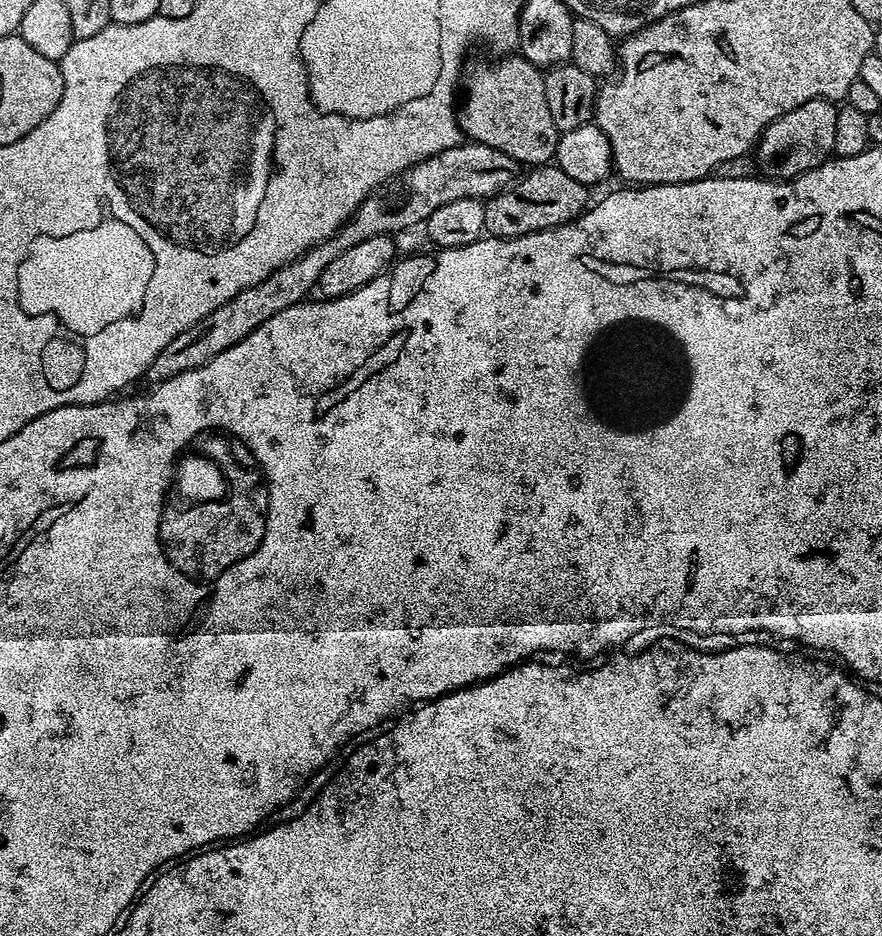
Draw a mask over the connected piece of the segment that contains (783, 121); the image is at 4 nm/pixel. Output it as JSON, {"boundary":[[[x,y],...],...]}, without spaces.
{"boundary":[[[811,100],[767,124],[754,149],[754,157],[764,171],[761,173],[779,182],[795,180],[820,167],[833,155],[834,126],[838,122],[836,109],[831,100]]]}

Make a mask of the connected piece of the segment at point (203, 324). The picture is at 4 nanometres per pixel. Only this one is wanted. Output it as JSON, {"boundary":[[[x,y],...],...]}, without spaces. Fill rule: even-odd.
{"boundary":[[[461,142],[437,156],[427,156],[419,160],[412,168],[407,168],[399,176],[388,181],[382,188],[375,189],[363,202],[352,219],[323,244],[304,252],[297,260],[272,272],[262,282],[242,290],[218,310],[206,314],[194,326],[182,330],[178,338],[166,342],[162,350],[150,362],[146,373],[149,385],[155,386],[166,382],[170,378],[178,378],[178,374],[186,374],[186,370],[198,370],[198,366],[206,366],[222,350],[230,350],[242,338],[246,338],[262,322],[266,322],[274,314],[286,310],[290,306],[301,303],[308,291],[315,289],[320,283],[322,270],[342,254],[350,246],[358,246],[358,242],[366,242],[366,238],[397,234],[412,228],[415,224],[423,225],[438,206],[446,206],[446,202],[458,202],[458,198],[474,198],[487,200],[489,196],[497,196],[517,179],[518,162],[502,150],[494,150],[485,144],[475,142]]]}

